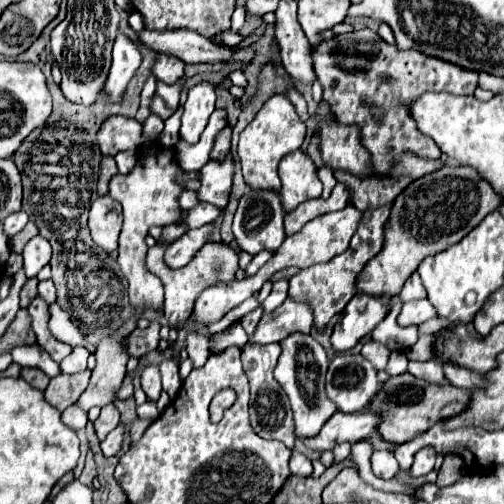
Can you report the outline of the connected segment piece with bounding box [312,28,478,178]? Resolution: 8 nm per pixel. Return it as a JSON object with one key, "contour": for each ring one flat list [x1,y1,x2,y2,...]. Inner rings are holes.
{"contour":[[362,28,358,32,338,34,332,40,320,44,312,50,314,72,324,88,322,100,330,104,330,110,336,114,338,124,356,124,360,128,360,144,372,154,374,170,378,178,390,174,400,154,412,152,418,158,436,160,440,158,440,148,420,136,412,118,408,116,408,100,420,96,420,92,448,92,454,96,470,96,478,86,478,72,464,72,456,64,424,56,420,52,400,52,396,46,388,46,376,32],[370,106,384,110,384,118,374,122,370,116]]}

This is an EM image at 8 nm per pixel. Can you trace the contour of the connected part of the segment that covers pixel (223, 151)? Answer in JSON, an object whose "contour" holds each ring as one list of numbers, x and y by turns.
{"contour":[[226,126,216,138,214,138,214,148,210,152,210,160,222,162,228,156,230,150,230,136,232,136,232,128]]}

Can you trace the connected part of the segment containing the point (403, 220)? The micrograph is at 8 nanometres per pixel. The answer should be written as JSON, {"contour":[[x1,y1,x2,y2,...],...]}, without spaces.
{"contour":[[442,166,440,170,414,180,394,202,392,214,390,214,390,222,386,228,386,242,382,252,370,260,370,264,364,268,364,272,358,276,358,292,364,294,372,294,372,296,396,296,400,292,400,288,404,286,404,282,418,270,418,264,426,258,426,256,434,256,438,252,444,252,446,248,454,246,456,242,460,242,468,232,472,232,472,228,476,228,490,212,494,212,498,206,502,204,502,198,494,192,494,188,470,166,458,166,458,168,450,168,450,166]]}

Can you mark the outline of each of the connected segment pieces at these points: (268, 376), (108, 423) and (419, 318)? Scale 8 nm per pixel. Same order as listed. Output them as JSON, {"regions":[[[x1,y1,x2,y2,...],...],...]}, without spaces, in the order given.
{"regions":[[[268,344,268,348,242,348,242,366,250,380,250,426,254,432,264,440,280,440,290,450,294,448,294,436,292,436,292,410,286,392,276,384,272,370,280,356,280,344]],[[106,404,106,406,102,408,98,420,94,422,94,430,96,430,98,440,104,440,106,434,118,426,118,422,120,422,120,414,118,414,118,410,114,408,114,404]],[[428,298,412,300,412,302,402,304,402,310,398,314,398,324,400,326,420,326,422,322,434,316,436,312,432,312,432,304,428,304]]]}

